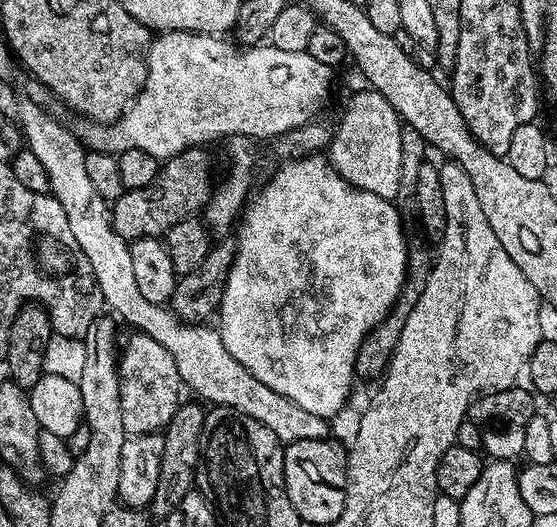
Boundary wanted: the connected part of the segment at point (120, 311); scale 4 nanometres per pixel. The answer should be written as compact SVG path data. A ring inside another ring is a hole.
M35 102L18 103L17 121L23 131L26 149L31 150L45 168L51 197L61 204L61 208L65 208L69 228L93 268L106 309L116 319L124 318L129 325L135 326L131 328L138 333L157 340L157 344L161 344L169 356L173 356L180 383L186 389L188 386L196 394L192 394L196 399L211 406L228 406L245 416L253 416L253 420L261 420L261 424L265 424L265 428L269 428L269 432L273 432L273 436L277 436L284 444L328 437L332 433L332 423L328 419L313 416L313 412L293 404L289 396L281 396L273 392L273 388L265 388L265 384L261 384L261 380L257 380L249 368L237 364L237 360L229 356L218 329L211 327L210 330L207 324L182 322L166 305L149 304L149 300L141 296L133 272L133 256L128 239L121 237L113 228L109 203L93 189L85 169L87 150L76 133L62 126L53 115L46 114Z

